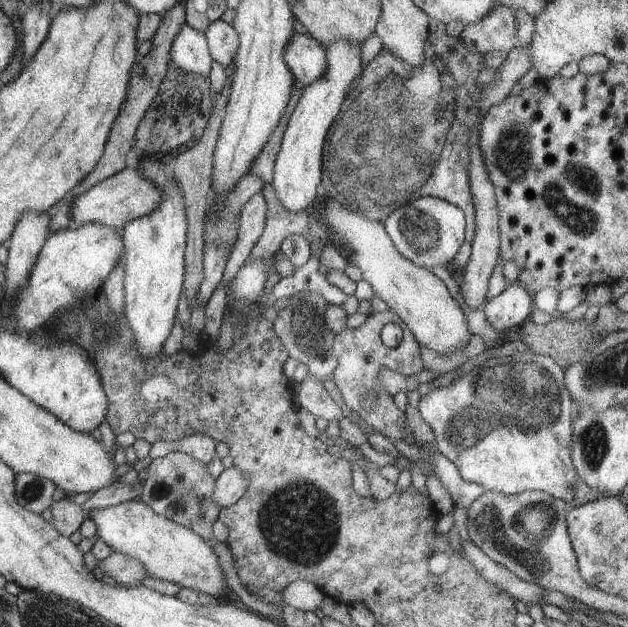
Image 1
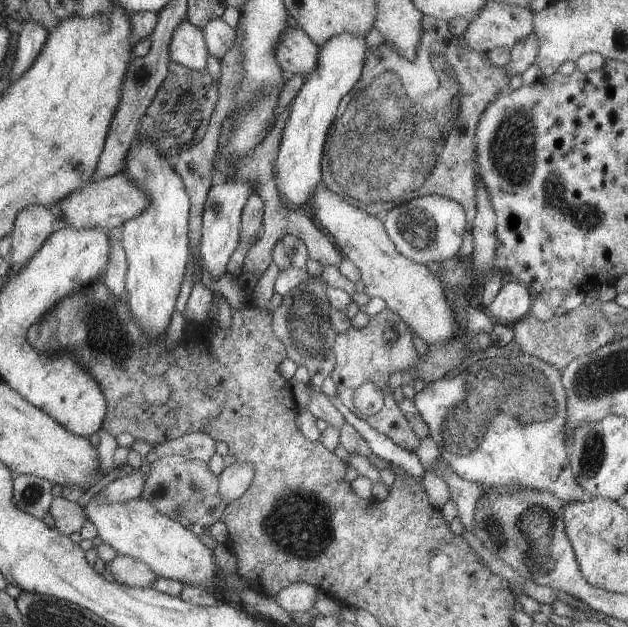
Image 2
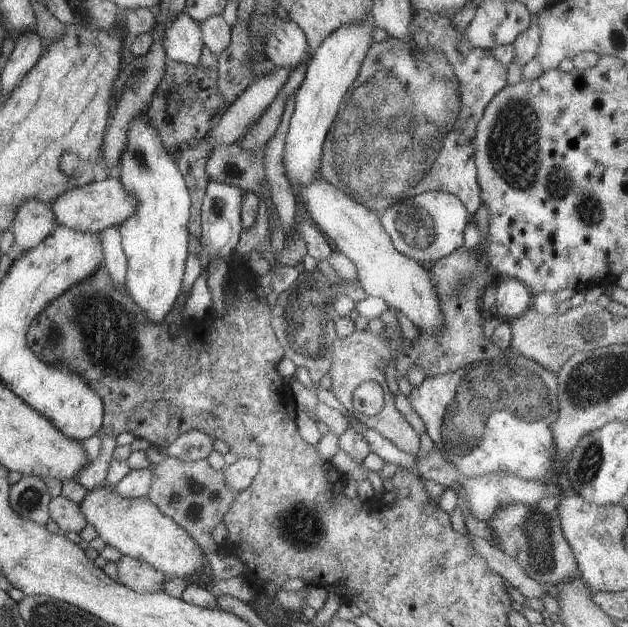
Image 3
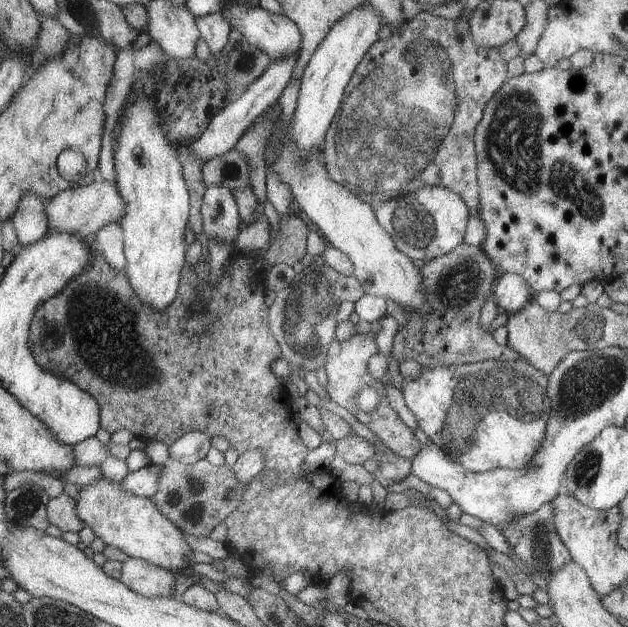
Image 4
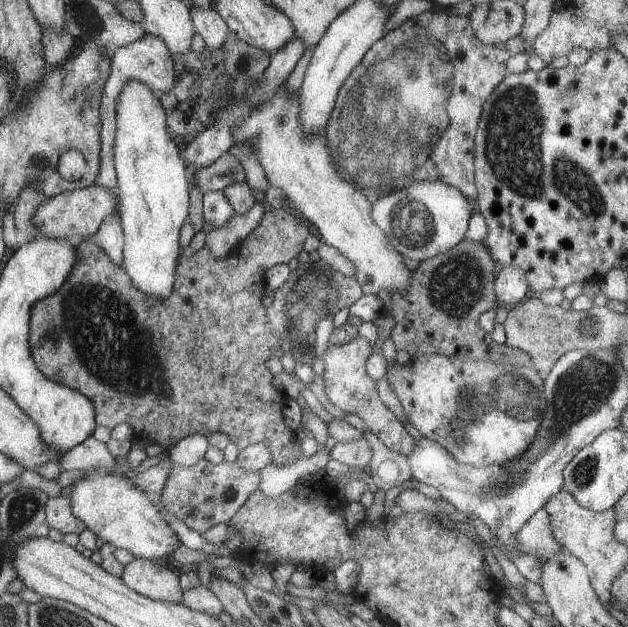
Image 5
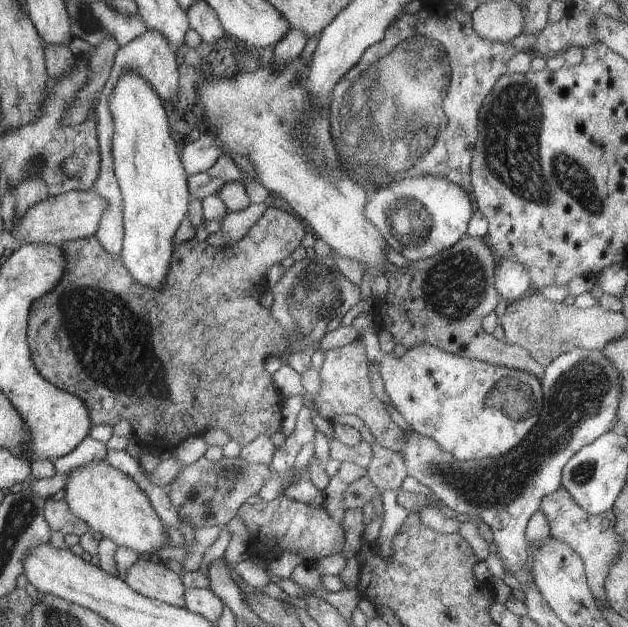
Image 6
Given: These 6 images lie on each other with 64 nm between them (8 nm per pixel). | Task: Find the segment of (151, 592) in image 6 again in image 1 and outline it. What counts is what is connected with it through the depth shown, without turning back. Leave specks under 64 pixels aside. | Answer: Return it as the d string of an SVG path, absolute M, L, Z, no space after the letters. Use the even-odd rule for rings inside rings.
M113 551L111 556L98 561L98 567L106 578L113 579L117 585L134 587L147 578L147 572L136 558Z

